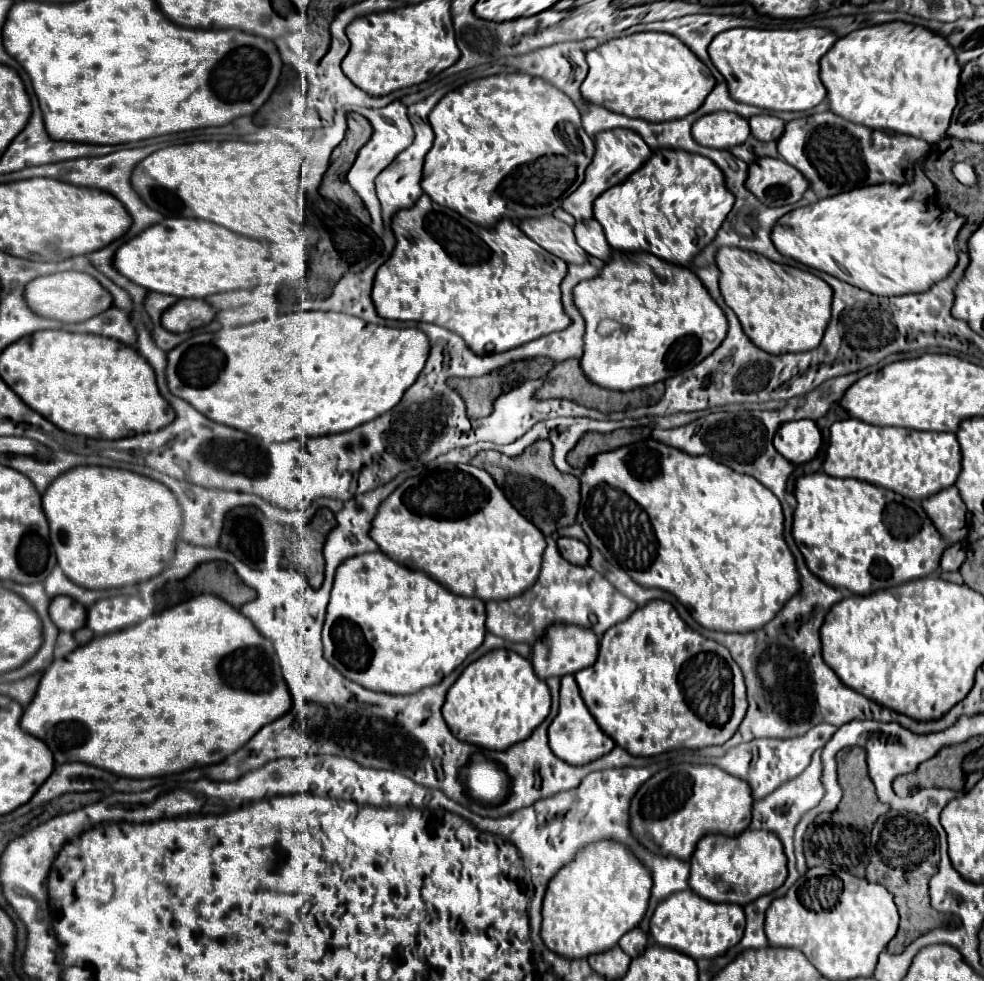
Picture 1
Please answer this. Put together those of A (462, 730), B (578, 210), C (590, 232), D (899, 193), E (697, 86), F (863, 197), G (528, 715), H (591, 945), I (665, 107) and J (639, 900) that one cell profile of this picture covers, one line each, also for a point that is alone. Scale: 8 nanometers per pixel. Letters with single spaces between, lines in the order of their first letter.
A G
B
C
D F
E I
H J

